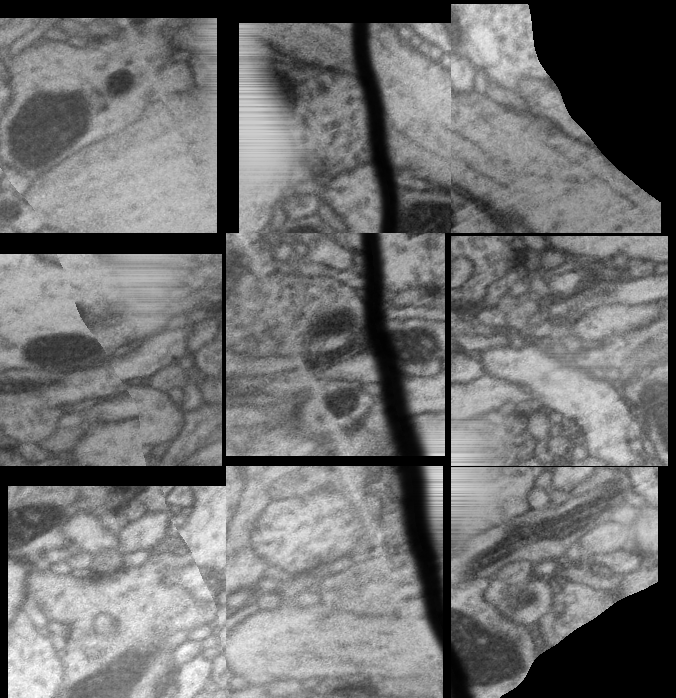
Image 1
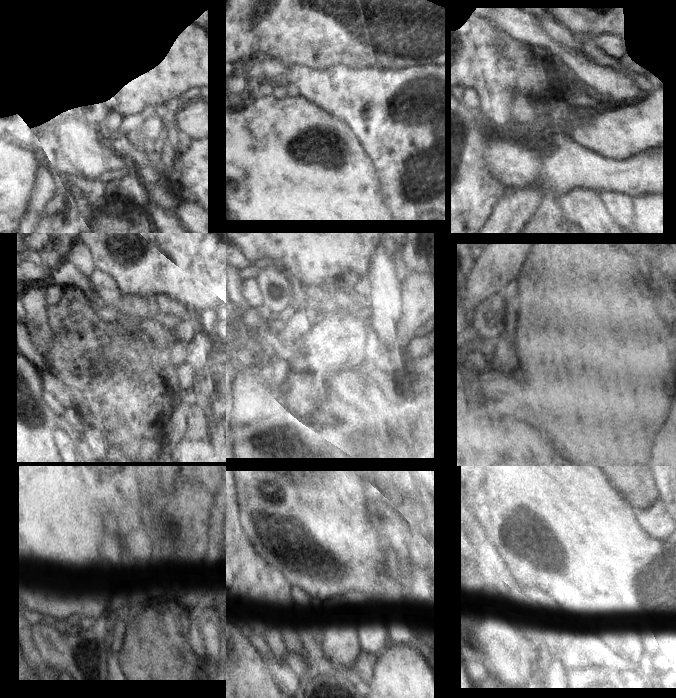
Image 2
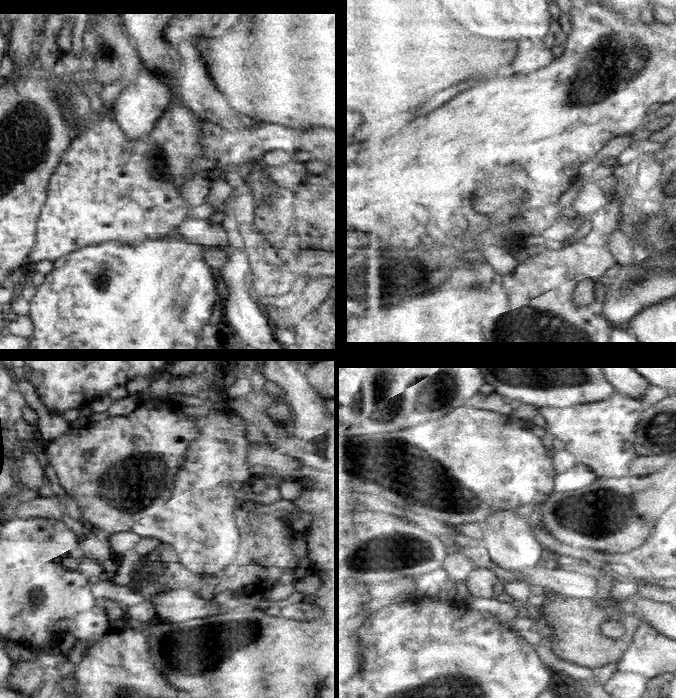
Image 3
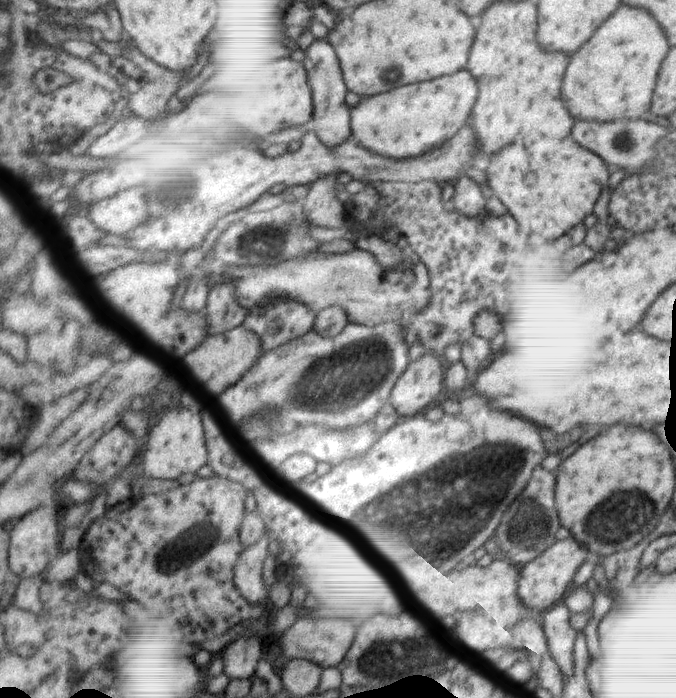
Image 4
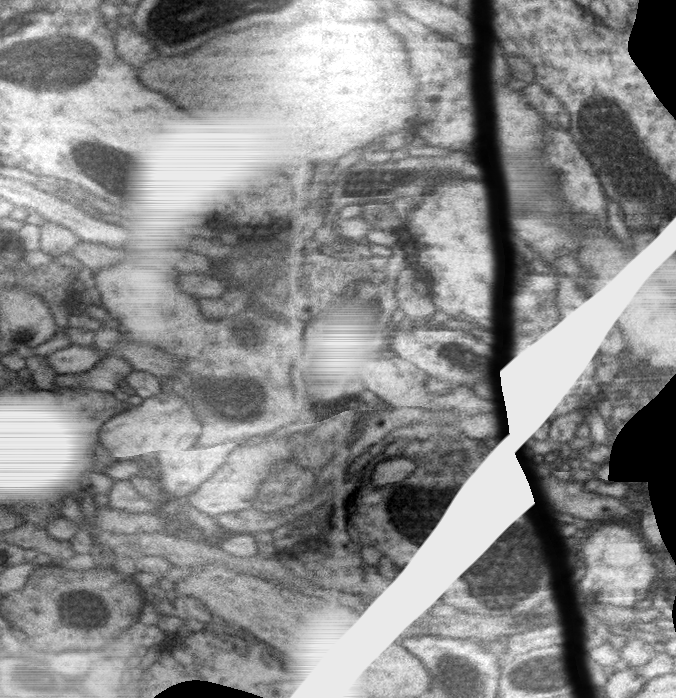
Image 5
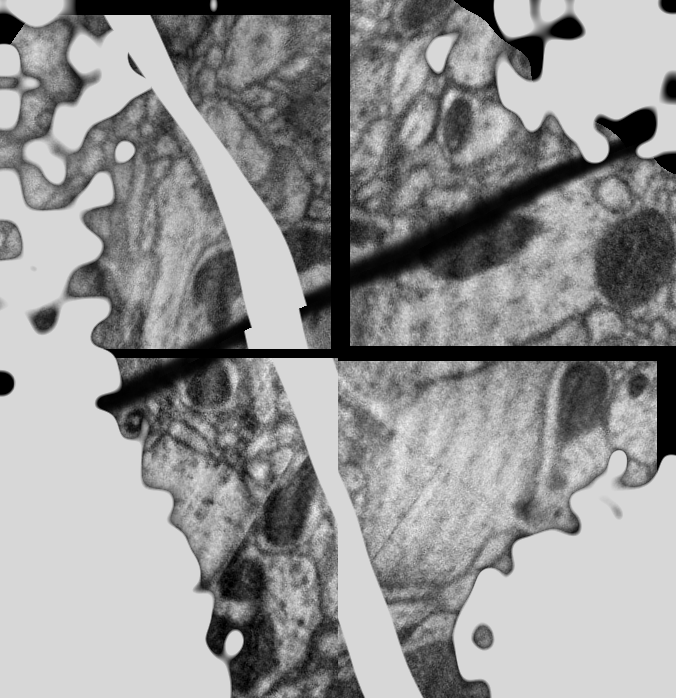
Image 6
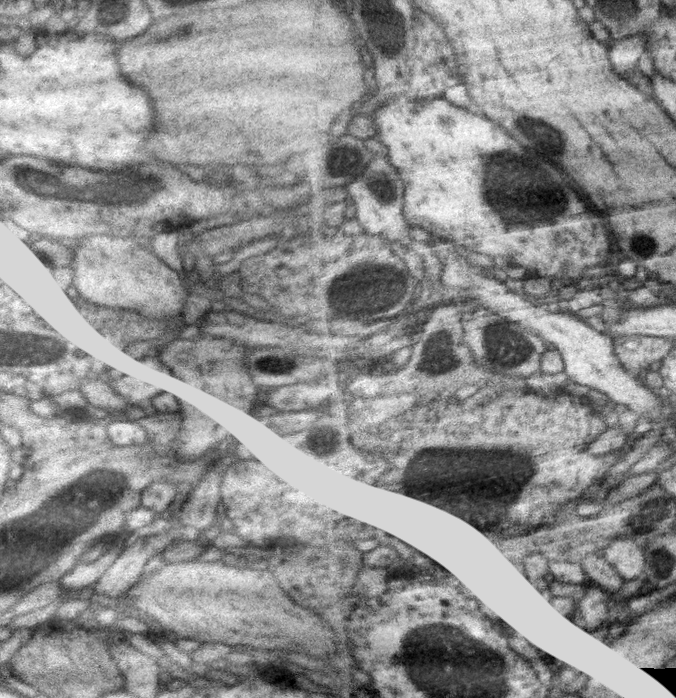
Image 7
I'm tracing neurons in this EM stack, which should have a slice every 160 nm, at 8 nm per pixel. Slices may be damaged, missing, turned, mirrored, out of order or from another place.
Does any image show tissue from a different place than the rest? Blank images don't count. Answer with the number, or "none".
4

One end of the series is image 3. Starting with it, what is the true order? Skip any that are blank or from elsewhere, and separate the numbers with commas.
3, 2, 6, 5, 1, 7

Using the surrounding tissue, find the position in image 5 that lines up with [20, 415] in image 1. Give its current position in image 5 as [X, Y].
[40, 209]

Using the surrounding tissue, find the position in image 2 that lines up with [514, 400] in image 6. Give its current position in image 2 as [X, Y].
[626, 465]

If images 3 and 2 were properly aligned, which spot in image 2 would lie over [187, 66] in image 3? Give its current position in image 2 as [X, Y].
[529, 186]

